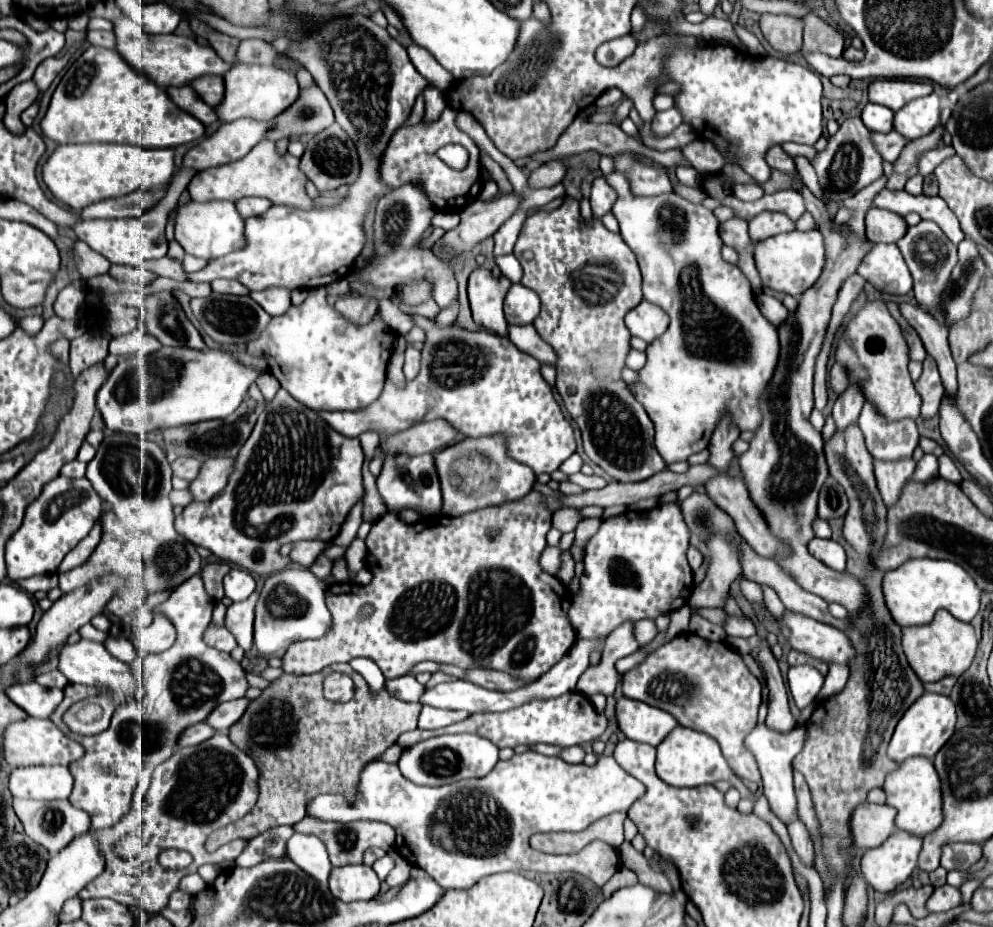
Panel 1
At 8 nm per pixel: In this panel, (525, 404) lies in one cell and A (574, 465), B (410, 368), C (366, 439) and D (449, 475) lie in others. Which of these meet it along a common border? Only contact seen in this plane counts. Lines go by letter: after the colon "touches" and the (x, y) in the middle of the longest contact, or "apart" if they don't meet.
A: touches (566, 458)
B: touches (419, 369)
C: touches (371, 429)
D: touches (505, 450)

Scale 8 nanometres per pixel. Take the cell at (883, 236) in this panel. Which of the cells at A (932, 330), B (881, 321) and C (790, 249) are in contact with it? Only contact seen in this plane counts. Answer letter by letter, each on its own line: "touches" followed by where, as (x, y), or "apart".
A: apart
B: apart
C: apart

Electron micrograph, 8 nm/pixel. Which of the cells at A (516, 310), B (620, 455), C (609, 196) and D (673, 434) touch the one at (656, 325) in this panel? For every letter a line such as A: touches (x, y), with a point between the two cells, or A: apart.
A: apart
B: touches (626, 314)
C: apart
D: touches (664, 311)

